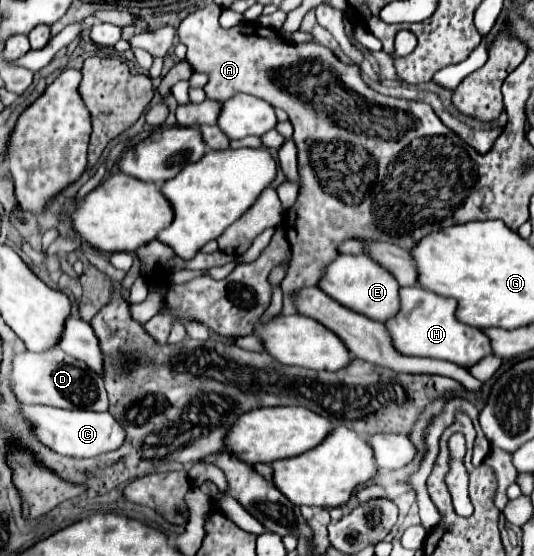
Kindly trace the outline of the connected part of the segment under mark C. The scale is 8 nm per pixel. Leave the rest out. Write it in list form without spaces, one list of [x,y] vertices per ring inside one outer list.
[[[23,406],[23,414],[35,424],[37,438],[51,450],[73,458],[95,458],[119,450],[125,442],[123,426],[109,412],[89,410],[63,410],[49,406]]]

